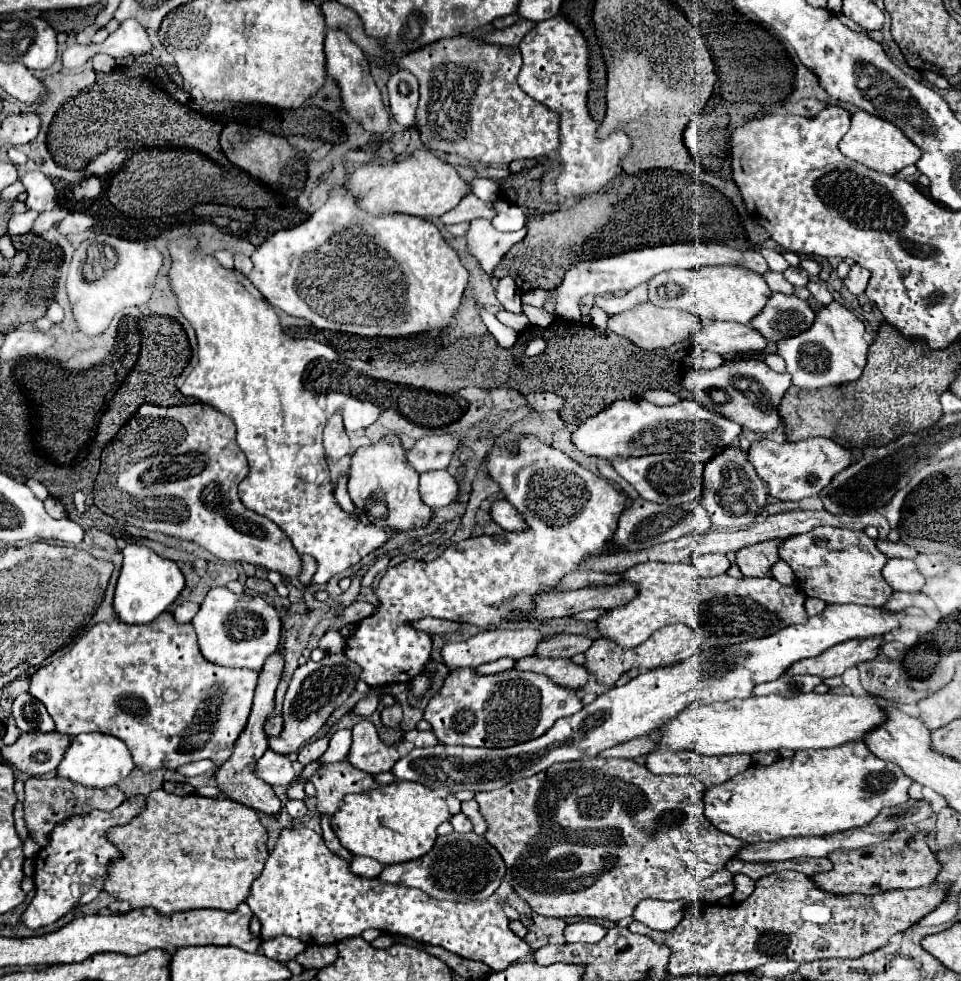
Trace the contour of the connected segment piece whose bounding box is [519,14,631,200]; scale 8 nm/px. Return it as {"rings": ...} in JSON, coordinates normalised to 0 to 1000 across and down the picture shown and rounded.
{"rings":[[[586,16],[561,22],[540,45],[544,67],[540,88],[559,104],[582,118],[582,161],[584,177],[578,179],[580,198],[586,204],[605,204],[605,200],[627,196],[646,177],[648,161],[657,155],[657,141],[648,133],[632,141],[621,139],[623,126],[611,110],[613,94],[613,49],[607,35]]]}

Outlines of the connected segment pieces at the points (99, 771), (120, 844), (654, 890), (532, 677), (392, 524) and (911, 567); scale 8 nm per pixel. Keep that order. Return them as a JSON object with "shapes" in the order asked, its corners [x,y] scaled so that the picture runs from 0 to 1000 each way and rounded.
{"shapes":[[[[82,748],[74,754],[74,762],[68,767],[68,773],[59,783],[59,789],[66,793],[74,793],[86,801],[111,803],[132,793],[138,783],[140,779],[136,775],[136,767],[132,758],[128,758],[128,754],[113,748]]],[[[161,805],[153,811],[153,824],[136,840],[116,844],[113,856],[128,869],[128,877],[113,885],[109,909],[136,922],[136,926],[157,924],[168,932],[182,932],[203,926],[245,928],[257,917],[263,897],[272,891],[278,869],[278,846],[270,830],[238,813],[211,813],[205,809],[182,811]]],[[[613,773],[613,775],[596,775],[588,779],[575,779],[571,785],[561,787],[553,793],[532,797],[523,801],[521,805],[511,805],[511,807],[496,807],[494,815],[498,818],[501,832],[507,838],[507,848],[505,854],[511,862],[519,866],[519,871],[525,877],[528,891],[525,897],[534,903],[534,907],[563,934],[578,934],[578,936],[630,936],[636,940],[644,940],[648,936],[655,936],[659,932],[659,926],[663,919],[671,915],[684,915],[684,917],[709,917],[715,915],[729,897],[738,895],[742,889],[748,885],[754,885],[754,881],[765,875],[771,864],[775,864],[775,858],[763,852],[757,852],[754,848],[748,848],[742,844],[742,840],[734,834],[732,826],[732,811],[734,811],[734,801],[723,795],[721,791],[684,791],[677,789],[669,779],[663,779],[659,775],[650,773]]],[[[476,681],[467,685],[457,705],[446,714],[440,734],[448,738],[448,744],[459,758],[528,762],[561,752],[582,732],[594,730],[605,722],[607,716],[600,703],[578,697],[567,687],[534,681],[501,689],[490,681]]],[[[411,442],[369,459],[363,477],[363,506],[369,518],[380,524],[386,534],[396,538],[428,540],[438,538],[448,530],[448,518],[444,518],[436,508],[436,483],[424,471],[424,459]]],[[[927,569],[919,579],[919,589],[929,601],[935,603],[956,603],[963,595],[963,589],[954,581],[952,573],[940,569]]]]}

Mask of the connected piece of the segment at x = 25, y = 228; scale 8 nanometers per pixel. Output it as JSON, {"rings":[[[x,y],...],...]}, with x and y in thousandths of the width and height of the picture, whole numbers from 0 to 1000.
{"rings":[[[24,216],[24,218],[14,218],[9,224],[9,239],[28,239],[34,232],[34,226],[39,222],[39,216]]]}

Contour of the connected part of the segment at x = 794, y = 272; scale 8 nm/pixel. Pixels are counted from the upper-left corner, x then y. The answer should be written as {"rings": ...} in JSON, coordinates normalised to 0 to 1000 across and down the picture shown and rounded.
{"rings":[[[821,271],[819,273],[819,277],[817,277],[817,283],[825,290],[825,292],[838,292],[840,287],[842,287],[842,281],[840,281],[840,277],[836,275],[836,273],[825,273],[825,271]]]}

